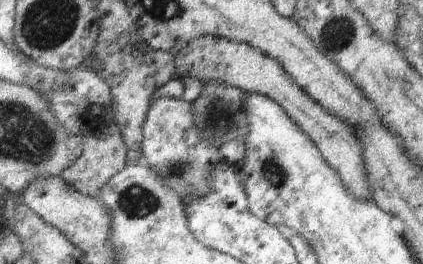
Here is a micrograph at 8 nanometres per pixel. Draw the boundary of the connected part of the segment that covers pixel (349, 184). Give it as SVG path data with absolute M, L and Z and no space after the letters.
M202 36L191 41L184 49L173 56L175 63L174 77L182 79L190 76L204 82L222 82L235 88L243 89L245 92L256 92L265 95L275 101L288 117L298 125L298 127L314 142L314 145L320 150L322 157L327 161L328 165L337 173L341 182L346 186L349 194L362 198L363 200L371 200L370 186L367 180L367 172L362 155L363 146L357 138L355 128L342 121L339 117L328 113L319 103L316 103L299 85L284 71L284 68L272 59L268 54L262 53L258 48L252 47L247 43L233 42L218 36Z

